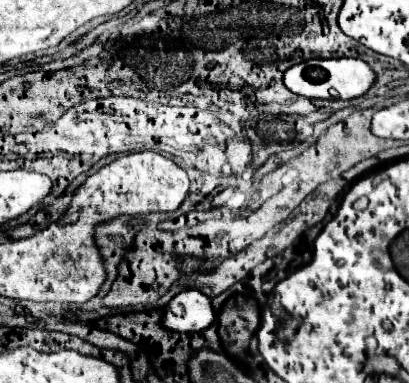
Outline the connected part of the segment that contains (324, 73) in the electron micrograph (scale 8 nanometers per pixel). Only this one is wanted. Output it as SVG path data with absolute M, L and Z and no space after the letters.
M310 59L298 65L292 65L284 77L284 85L302 97L308 99L354 99L364 95L374 83L374 71L362 59Z

